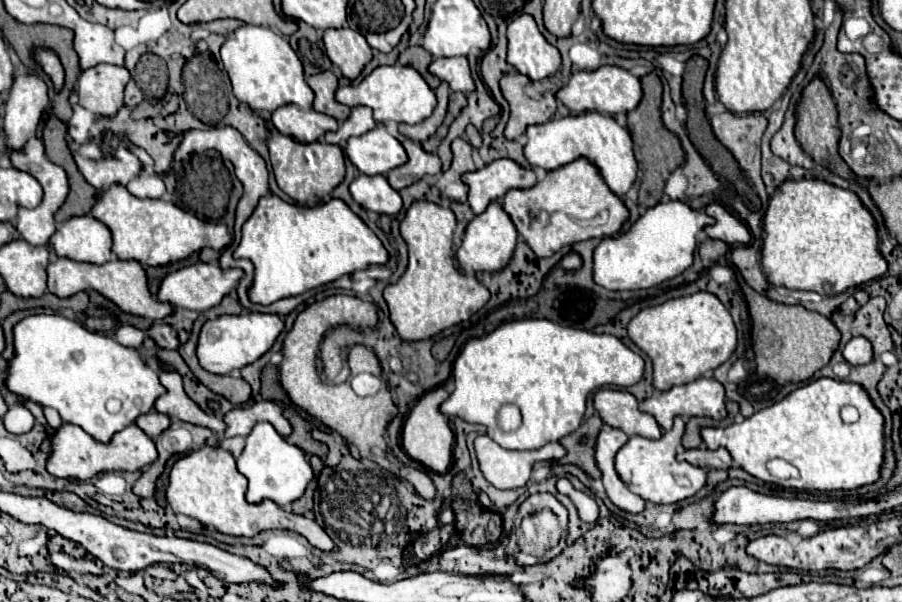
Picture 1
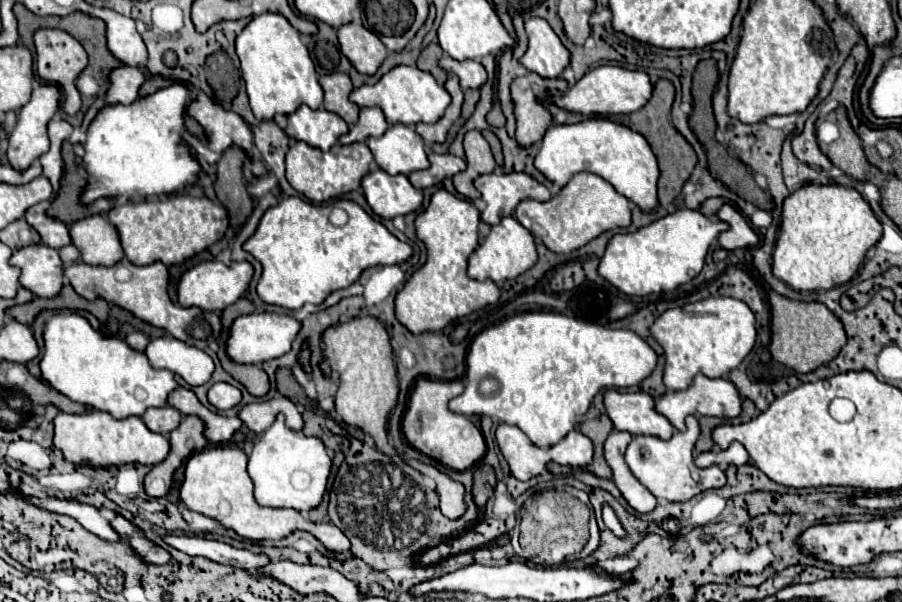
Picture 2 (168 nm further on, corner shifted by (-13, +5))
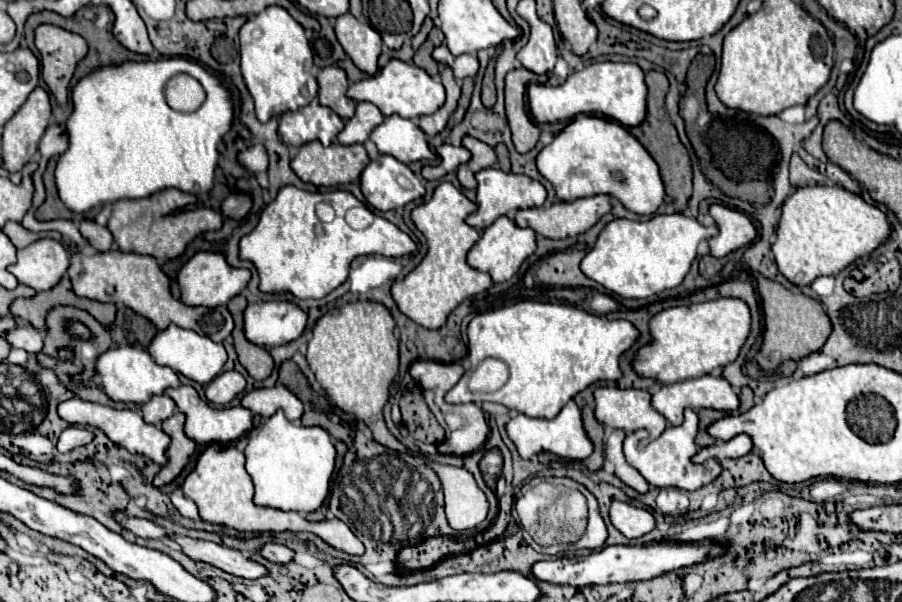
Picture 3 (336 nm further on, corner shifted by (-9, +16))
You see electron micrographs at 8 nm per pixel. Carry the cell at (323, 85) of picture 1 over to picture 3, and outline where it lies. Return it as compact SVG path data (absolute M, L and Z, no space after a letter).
M326 66L316 76L320 92L318 100L322 106L332 108L340 118L352 118L356 110L356 102L346 96L348 78L346 72L338 66Z

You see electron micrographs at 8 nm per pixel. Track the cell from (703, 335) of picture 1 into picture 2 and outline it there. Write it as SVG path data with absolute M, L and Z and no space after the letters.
M710 297L698 303L664 311L650 327L652 337L662 345L666 355L664 385L672 391L688 389L698 373L706 377L726 377L752 351L756 341L752 309L732 297Z

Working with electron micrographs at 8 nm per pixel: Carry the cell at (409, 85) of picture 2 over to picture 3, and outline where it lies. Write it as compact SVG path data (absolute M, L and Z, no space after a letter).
M390 60L376 76L370 76L370 78L364 78L360 82L350 84L346 94L348 94L348 98L352 98L356 102L376 104L384 116L398 114L398 116L408 118L408 120L418 120L420 116L434 114L444 104L444 98L446 98L444 86L440 82L432 80L416 64L402 62L402 60Z

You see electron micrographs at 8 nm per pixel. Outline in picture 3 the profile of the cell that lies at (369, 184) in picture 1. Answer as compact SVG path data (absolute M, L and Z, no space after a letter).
M392 156L372 160L362 172L362 194L380 212L402 208L424 196L424 186L416 174Z

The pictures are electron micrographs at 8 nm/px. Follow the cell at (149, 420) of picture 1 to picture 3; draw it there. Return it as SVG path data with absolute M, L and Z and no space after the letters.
M160 394L160 396L152 396L146 404L142 404L142 418L148 422L148 424L154 424L154 426L160 426L166 418L170 418L174 414L174 400L166 394Z

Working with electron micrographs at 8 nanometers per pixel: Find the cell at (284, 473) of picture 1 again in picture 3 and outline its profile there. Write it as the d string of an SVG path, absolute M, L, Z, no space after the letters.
M276 412L274 416L270 416L258 430L260 432L256 434L256 438L252 438L244 450L246 470L254 482L254 502L258 506L270 506L278 510L296 510L296 512L314 512L316 508L320 508L324 498L328 496L330 476L334 470L334 458L336 458L336 450L328 432L318 426L308 428L298 422L290 422L286 420L284 412Z

